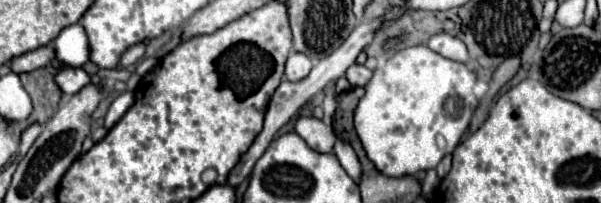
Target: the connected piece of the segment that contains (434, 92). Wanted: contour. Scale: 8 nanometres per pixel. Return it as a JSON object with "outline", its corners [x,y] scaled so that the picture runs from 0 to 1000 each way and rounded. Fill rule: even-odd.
{"outline":[[[702,222],[662,251],[636,330],[622,340],[622,369],[609,419],[609,468],[592,527],[589,626],[616,793],[629,823],[629,842],[649,872],[692,862],[696,833],[722,833],[739,764],[752,754],[779,635],[785,557],[795,517],[795,488],[785,468],[789,409],[792,369],[775,320],[742,291]]]}

